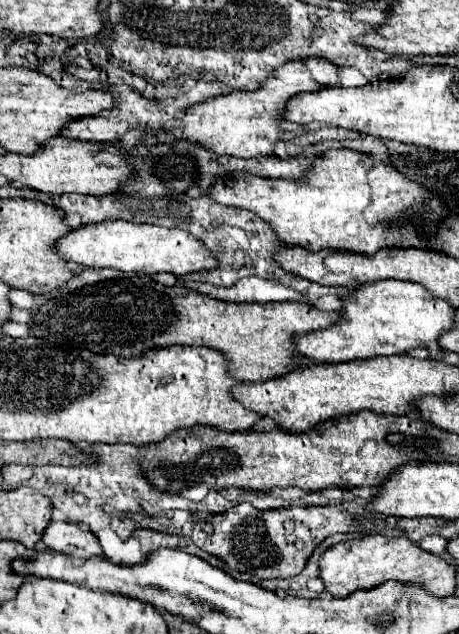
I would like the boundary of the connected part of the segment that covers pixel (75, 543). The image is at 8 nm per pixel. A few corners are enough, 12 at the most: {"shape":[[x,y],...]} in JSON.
{"shape":[[51,520],[43,544],[75,558],[103,554],[93,532]]}

